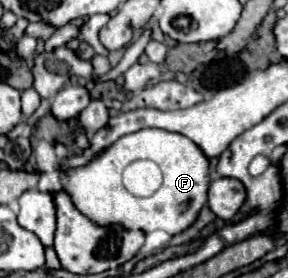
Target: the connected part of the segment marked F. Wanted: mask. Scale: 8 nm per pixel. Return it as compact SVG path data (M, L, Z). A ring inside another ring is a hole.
M146 128L122 136L108 150L100 152L90 164L82 168L42 174L38 190L40 192L66 190L74 206L100 226L122 224L128 230L144 230L144 232L164 230L168 234L178 234L196 220L200 208L206 204L208 182L210 182L208 158L190 138L160 128ZM140 158L154 160L164 174L162 186L150 198L136 198L122 184L124 168Z

